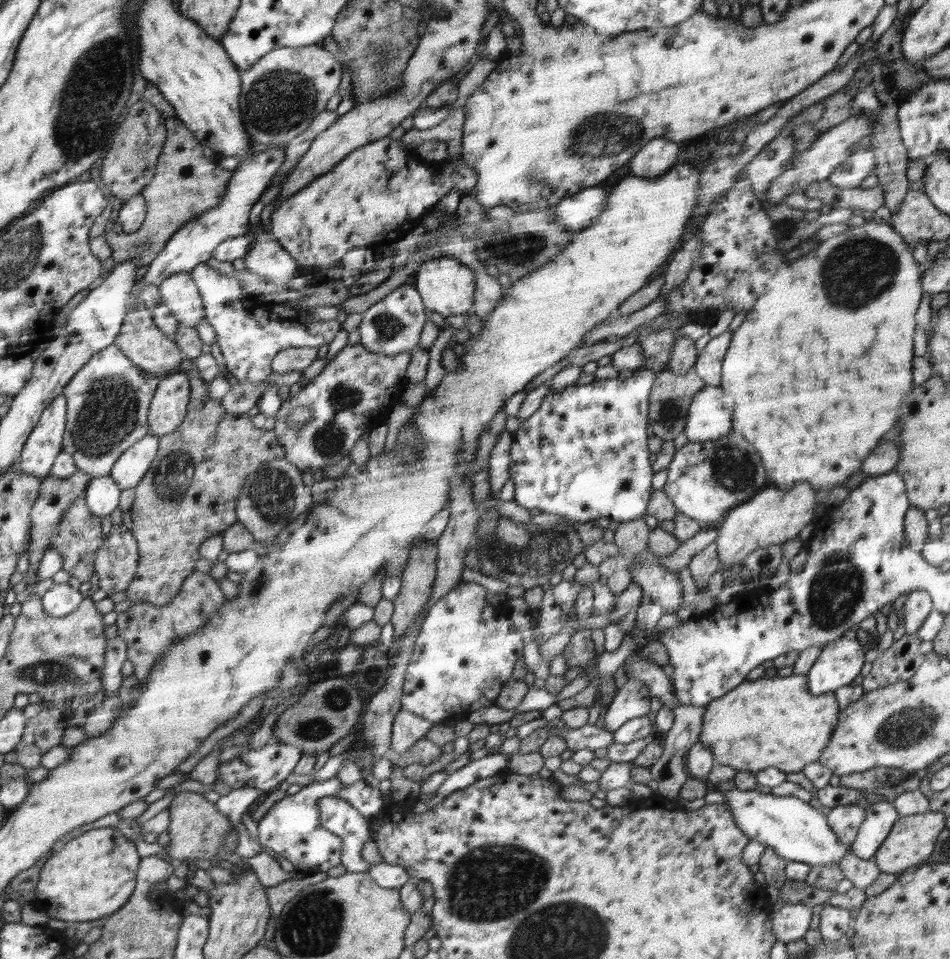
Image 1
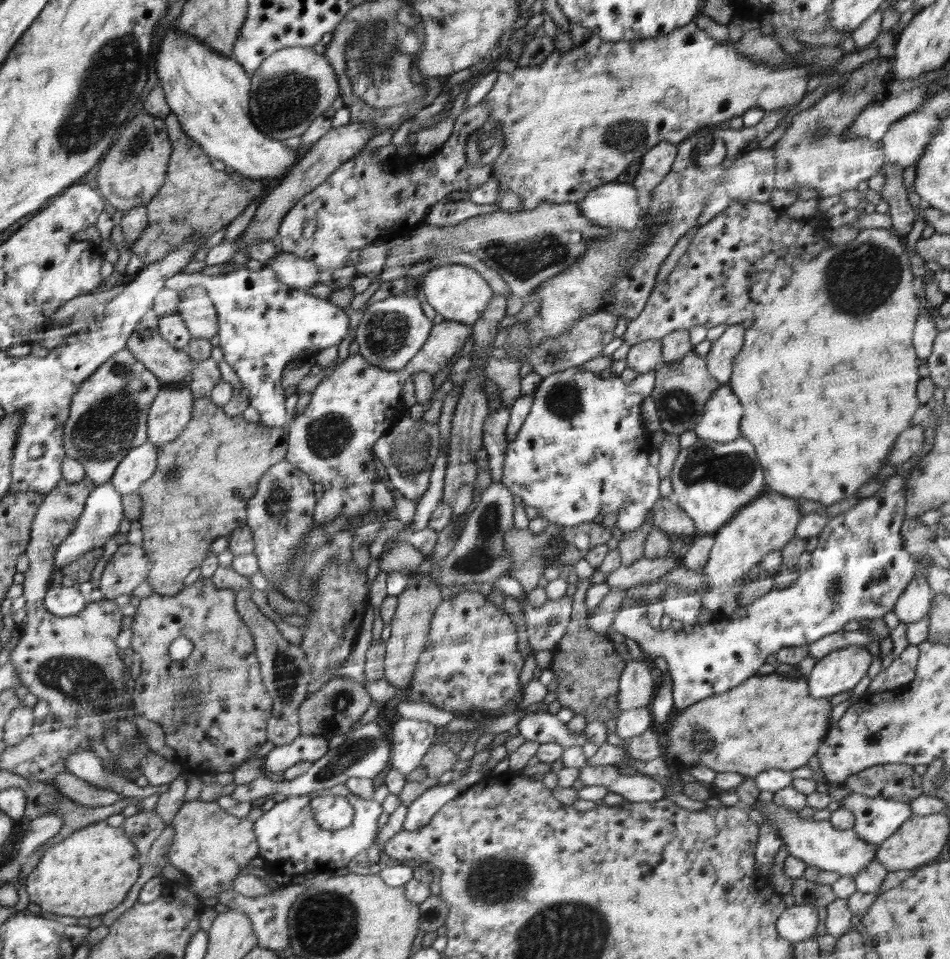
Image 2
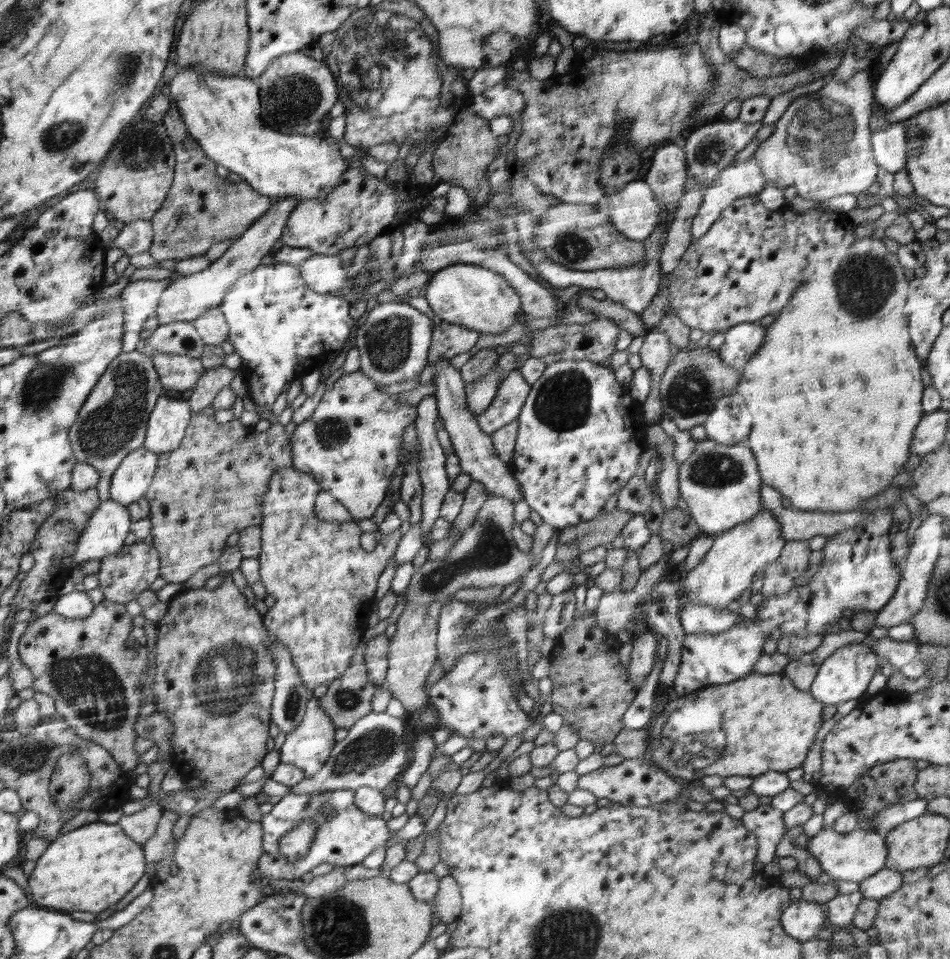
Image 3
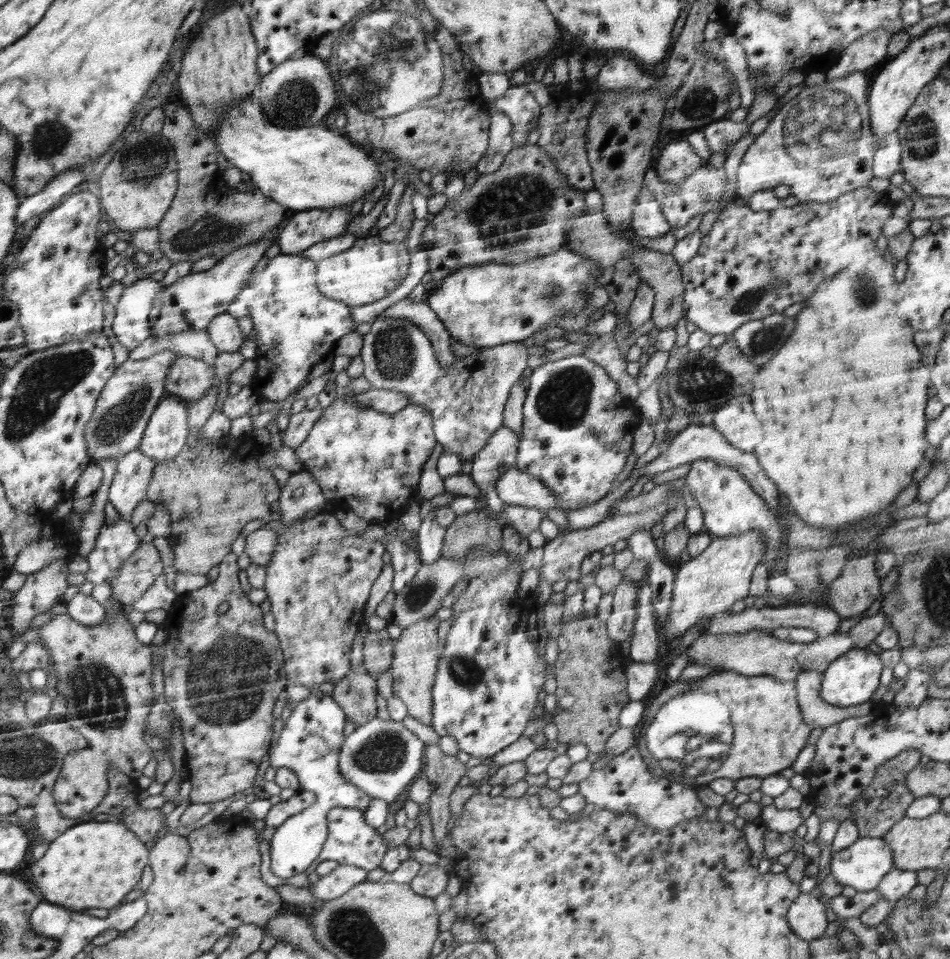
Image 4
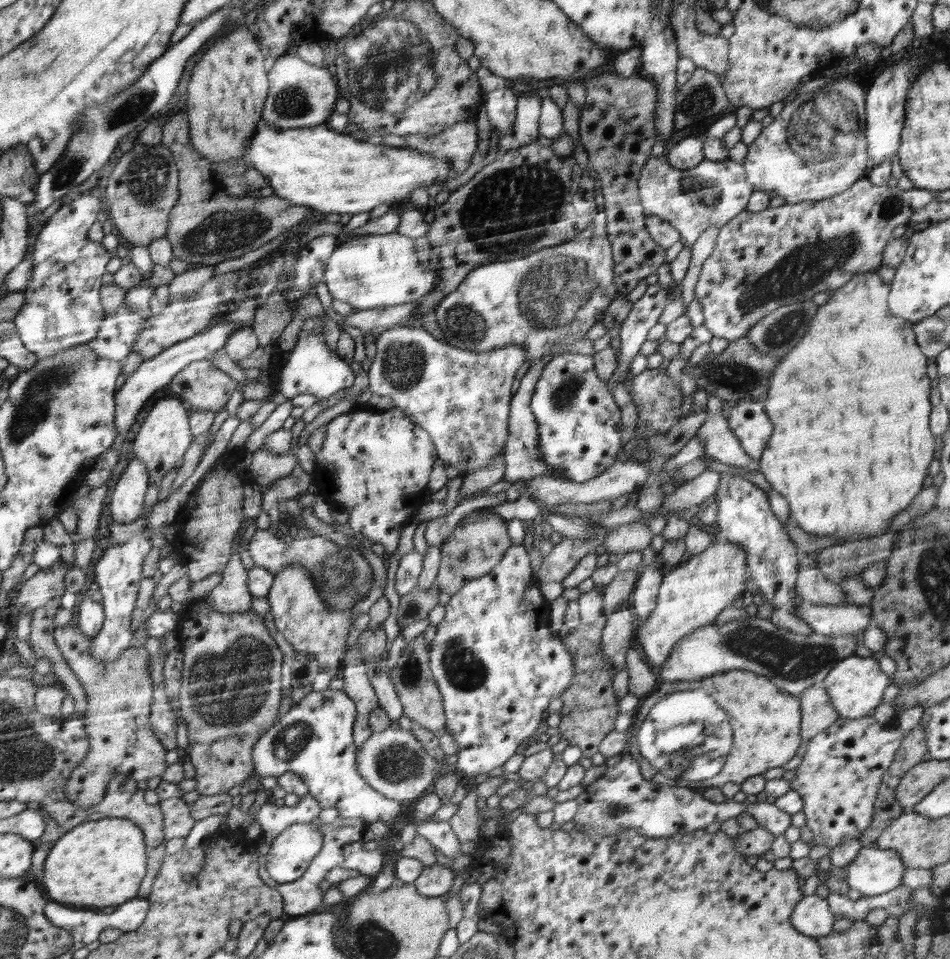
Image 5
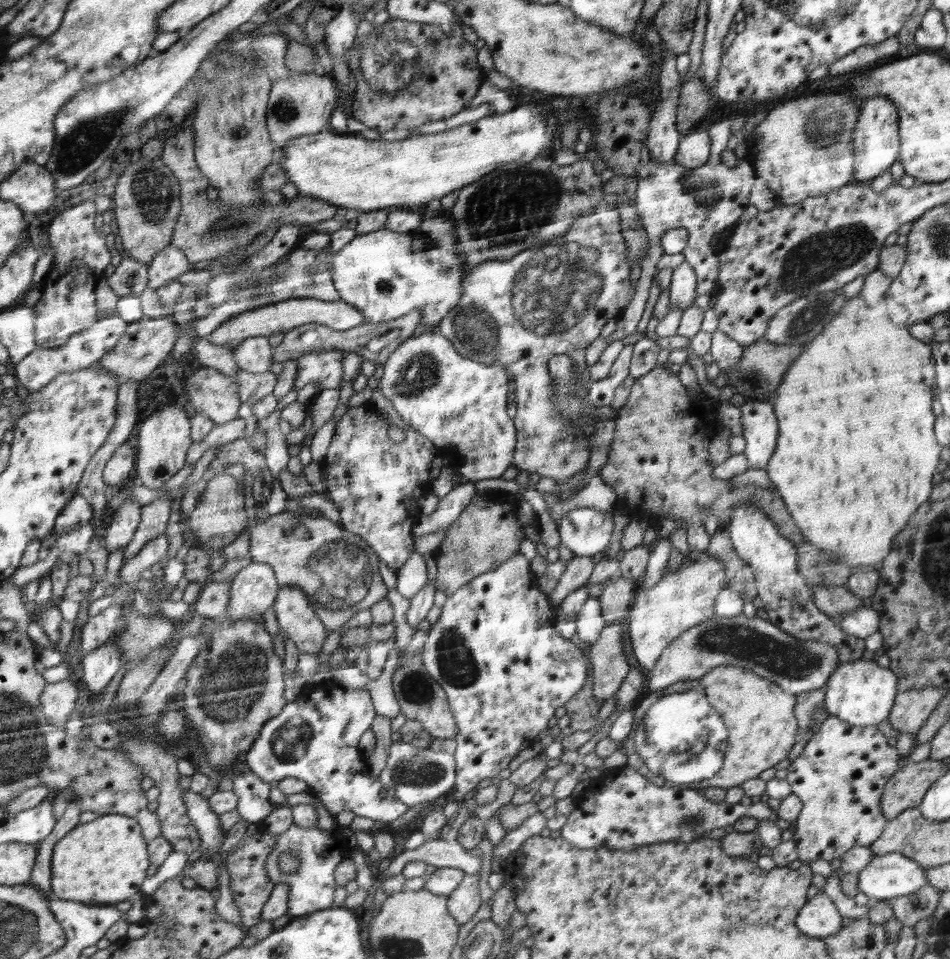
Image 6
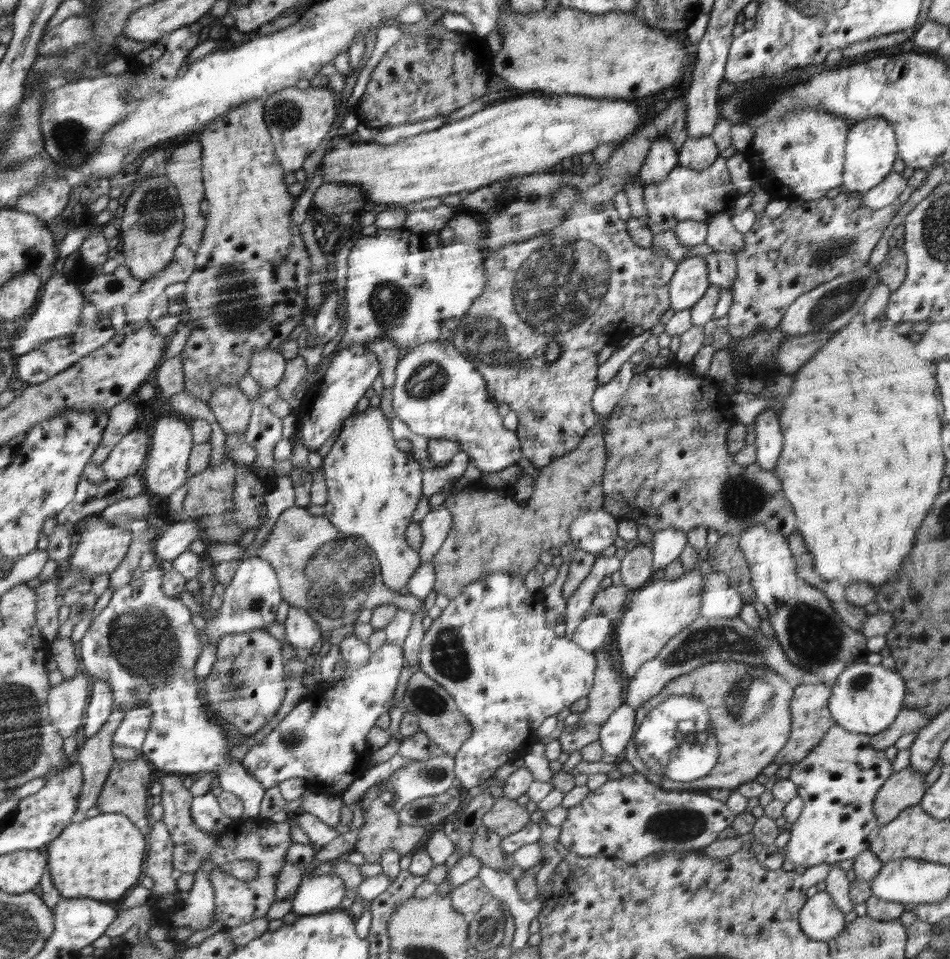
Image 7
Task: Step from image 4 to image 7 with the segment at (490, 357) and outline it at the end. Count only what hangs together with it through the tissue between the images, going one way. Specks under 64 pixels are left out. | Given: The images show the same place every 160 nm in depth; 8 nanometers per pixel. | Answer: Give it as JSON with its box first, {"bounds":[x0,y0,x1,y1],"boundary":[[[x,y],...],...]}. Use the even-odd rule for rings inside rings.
{"bounds":[391,342,522,473],"boundary":[[[425,342],[400,357],[395,368],[395,383],[391,388],[392,408],[395,416],[405,422],[414,434],[427,439],[453,440],[460,445],[460,450],[469,456],[469,465],[476,465],[482,472],[498,473],[516,465],[522,458],[522,451],[517,433],[502,426],[498,405],[489,399],[487,383],[472,359],[467,359],[452,342]]]}

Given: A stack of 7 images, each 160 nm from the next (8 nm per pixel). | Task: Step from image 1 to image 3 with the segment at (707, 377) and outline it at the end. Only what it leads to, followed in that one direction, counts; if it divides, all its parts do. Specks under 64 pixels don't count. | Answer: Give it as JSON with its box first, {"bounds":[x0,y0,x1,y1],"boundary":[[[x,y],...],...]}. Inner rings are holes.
{"bounds":[718,322,766,369],"boundary":[[[742,322],[724,332],[724,342],[718,351],[725,366],[742,369],[759,349],[766,329],[758,322]]]}

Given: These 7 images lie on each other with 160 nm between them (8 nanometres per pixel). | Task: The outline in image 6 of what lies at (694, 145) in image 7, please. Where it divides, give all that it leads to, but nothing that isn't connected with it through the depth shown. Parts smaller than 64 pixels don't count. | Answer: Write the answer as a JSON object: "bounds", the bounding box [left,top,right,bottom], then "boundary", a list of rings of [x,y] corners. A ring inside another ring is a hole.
{"bounds":[672,131,712,169],"boundary":[[[708,131],[694,132],[682,135],[681,144],[672,162],[695,169],[705,164],[712,156],[712,143]]]}

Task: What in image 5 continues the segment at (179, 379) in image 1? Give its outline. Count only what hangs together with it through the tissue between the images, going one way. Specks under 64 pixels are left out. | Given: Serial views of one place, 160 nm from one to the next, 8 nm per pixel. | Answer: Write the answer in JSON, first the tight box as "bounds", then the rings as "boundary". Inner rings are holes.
{"bounds":[131,396,193,485],"boundary":[[[176,396],[158,401],[148,412],[146,421],[142,424],[131,446],[138,462],[146,466],[150,483],[159,485],[164,476],[176,466],[176,462],[185,456],[186,449],[193,442],[190,427],[188,426],[188,410],[182,406],[180,400],[176,400]]]}

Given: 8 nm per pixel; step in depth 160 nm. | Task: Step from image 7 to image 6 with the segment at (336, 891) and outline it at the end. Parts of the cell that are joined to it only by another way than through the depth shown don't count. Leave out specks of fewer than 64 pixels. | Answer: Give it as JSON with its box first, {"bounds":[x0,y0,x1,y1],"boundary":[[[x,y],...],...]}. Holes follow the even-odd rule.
{"bounds":[265,823,352,919],"boundary":[[[293,823],[287,831],[278,835],[273,846],[276,851],[269,860],[266,860],[265,869],[270,882],[275,885],[287,884],[289,886],[287,915],[291,919],[334,906],[332,904],[334,904],[334,890],[337,886],[335,881],[336,867],[346,859],[346,854],[352,850],[352,845],[350,828],[343,828],[339,825],[332,831],[327,831],[318,827],[303,829]],[[284,851],[290,851],[300,861],[296,872],[291,872],[291,874],[280,872],[278,859]]]}

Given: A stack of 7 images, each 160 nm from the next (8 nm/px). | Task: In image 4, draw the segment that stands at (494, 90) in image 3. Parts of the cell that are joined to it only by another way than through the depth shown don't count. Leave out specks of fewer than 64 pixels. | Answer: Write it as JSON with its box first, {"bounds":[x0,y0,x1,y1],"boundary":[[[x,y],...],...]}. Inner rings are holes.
{"bounds":[493,85,540,147],"boundary":[[[512,85],[493,102],[493,110],[507,114],[512,124],[513,144],[521,147],[530,132],[536,130],[540,118],[540,104],[528,91],[526,85]]]}

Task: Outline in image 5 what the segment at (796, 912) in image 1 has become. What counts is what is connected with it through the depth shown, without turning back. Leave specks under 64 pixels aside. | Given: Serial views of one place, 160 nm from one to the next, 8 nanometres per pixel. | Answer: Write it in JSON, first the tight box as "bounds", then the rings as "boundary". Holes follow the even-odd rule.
{"bounds":[792,892,835,938],"boundary":[[[816,892],[802,897],[792,914],[793,926],[814,938],[830,934],[835,914],[830,912],[828,903],[823,897],[816,896]]]}

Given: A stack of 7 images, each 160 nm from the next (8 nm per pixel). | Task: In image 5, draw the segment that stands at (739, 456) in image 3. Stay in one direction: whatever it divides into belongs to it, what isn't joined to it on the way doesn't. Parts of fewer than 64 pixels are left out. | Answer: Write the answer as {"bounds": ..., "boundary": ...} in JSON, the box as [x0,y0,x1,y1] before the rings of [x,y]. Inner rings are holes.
{"bounds":[715,474,813,635],"boundary":[[[720,474],[720,486],[715,494],[715,504],[718,507],[715,522],[718,528],[717,542],[738,544],[746,552],[752,585],[762,594],[765,603],[773,607],[769,621],[794,634],[811,635],[813,627],[800,621],[800,617],[796,615],[801,607],[795,604],[796,579],[800,572],[797,546],[794,546],[783,524],[771,512],[766,493],[740,476]]]}

